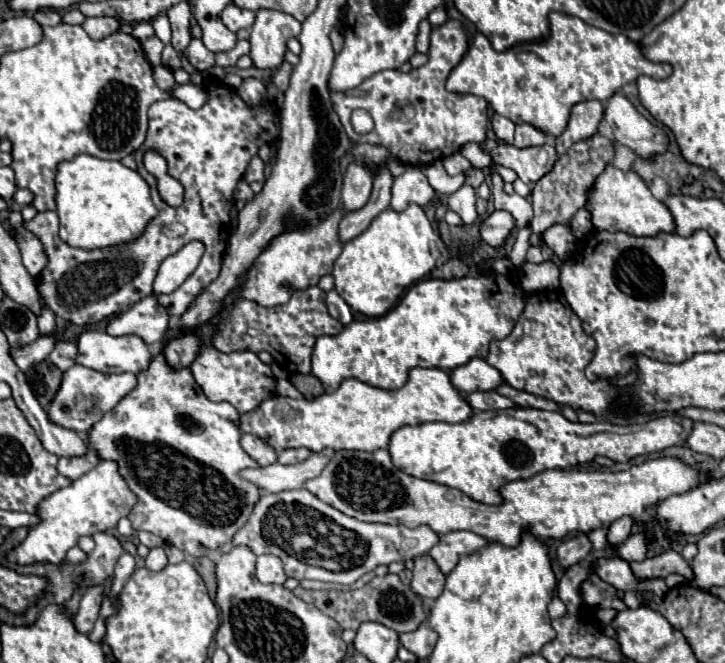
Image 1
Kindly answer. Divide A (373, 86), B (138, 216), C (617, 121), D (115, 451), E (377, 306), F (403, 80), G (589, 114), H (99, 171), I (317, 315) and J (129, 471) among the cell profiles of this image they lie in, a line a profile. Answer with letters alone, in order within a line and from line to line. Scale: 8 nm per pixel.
A F
B H
C
D J
E
G
I

